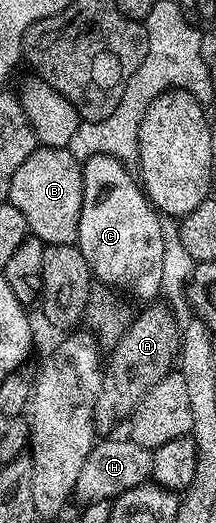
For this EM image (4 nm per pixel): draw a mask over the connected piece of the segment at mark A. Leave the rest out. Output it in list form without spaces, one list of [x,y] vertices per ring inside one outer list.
[[[152,302],[140,313],[131,317],[131,324],[115,341],[112,357],[103,365],[104,381],[96,403],[96,430],[108,434],[119,420],[127,421],[132,411],[144,401],[144,395],[162,378],[173,371],[180,350],[181,325],[176,325],[176,316],[161,302]]]

